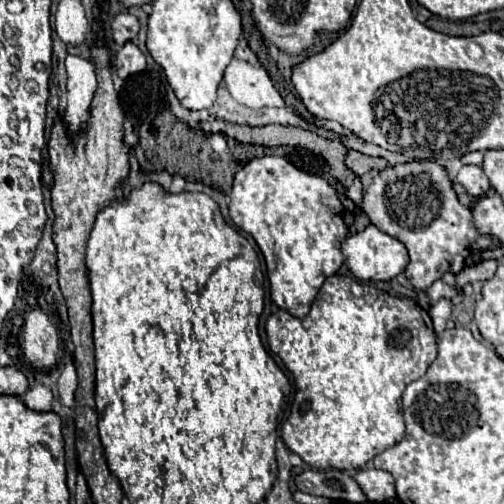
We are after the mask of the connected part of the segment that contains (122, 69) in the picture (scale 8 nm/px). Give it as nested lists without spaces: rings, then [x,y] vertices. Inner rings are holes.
[[[126,43],[118,49],[116,75],[120,79],[126,79],[128,75],[134,75],[134,73],[142,73],[144,69],[146,69],[146,57],[134,43]]]

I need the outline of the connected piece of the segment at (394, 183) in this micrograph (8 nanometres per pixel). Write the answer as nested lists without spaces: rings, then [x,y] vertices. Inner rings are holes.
[[[412,161],[386,167],[366,189],[362,209],[380,231],[404,243],[410,255],[404,275],[420,291],[426,291],[436,279],[442,279],[446,271],[454,275],[460,273],[480,237],[472,221],[472,211],[460,205],[448,173],[434,161]]]

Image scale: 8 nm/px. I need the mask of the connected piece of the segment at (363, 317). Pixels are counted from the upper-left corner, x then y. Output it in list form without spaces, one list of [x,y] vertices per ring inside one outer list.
[[[332,275],[326,277],[304,319],[296,319],[286,311],[270,315],[266,321],[266,337],[270,351],[282,359],[294,377],[296,395],[290,415],[282,425],[282,439],[304,463],[314,469],[326,469],[330,465],[340,471],[354,471],[402,441],[402,393],[408,383],[426,373],[436,357],[436,333],[430,315],[416,301],[388,295],[348,275]]]

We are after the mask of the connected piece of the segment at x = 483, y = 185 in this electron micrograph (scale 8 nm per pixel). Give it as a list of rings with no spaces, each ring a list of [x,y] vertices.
[[[464,165],[458,173],[458,181],[472,197],[484,197],[490,191],[490,181],[478,165]]]

